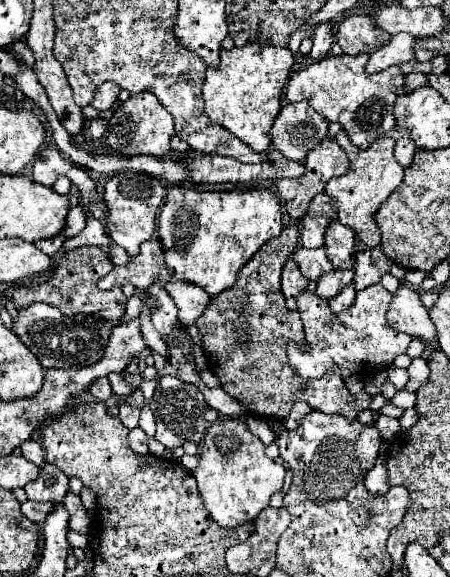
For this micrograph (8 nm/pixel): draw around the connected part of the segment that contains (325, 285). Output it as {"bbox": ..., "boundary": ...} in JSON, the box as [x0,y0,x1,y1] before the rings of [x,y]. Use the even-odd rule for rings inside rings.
{"bbox":[315,269,355,299],"boundary":[[[333,269],[333,271],[325,273],[325,275],[321,275],[321,279],[317,281],[317,289],[315,289],[315,293],[317,293],[319,297],[329,299],[329,297],[337,295],[345,285],[349,285],[349,283],[353,281],[353,277],[355,277],[353,271]]]}

